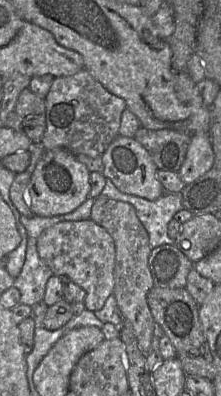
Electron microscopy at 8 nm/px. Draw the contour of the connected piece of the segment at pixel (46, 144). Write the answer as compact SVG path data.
M87 70L72 76L55 77L46 103L46 130L39 145L44 150L64 149L74 155L92 158L102 156L109 144L119 136L125 101L107 91Z

